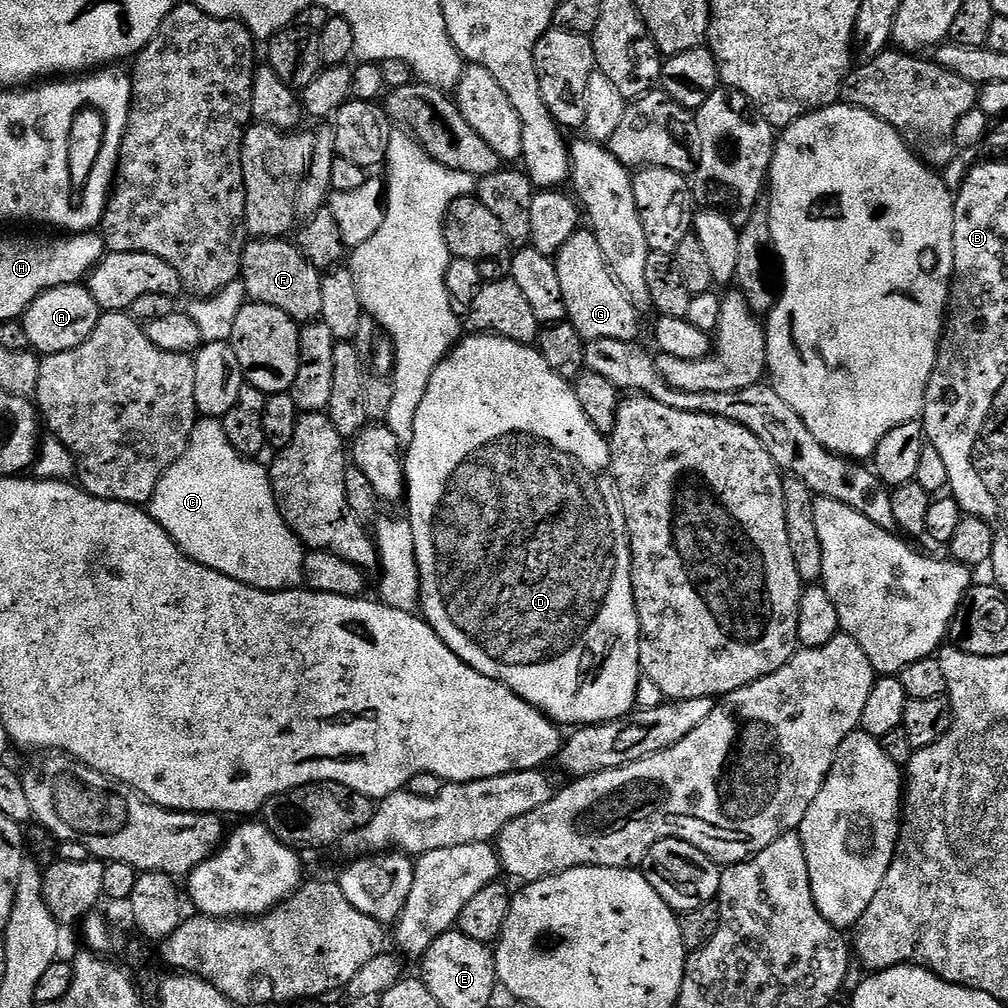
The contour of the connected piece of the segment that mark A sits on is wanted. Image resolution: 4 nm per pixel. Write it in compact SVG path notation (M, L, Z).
M83 283L63 284L42 293L29 306L22 317L26 330L29 349L44 356L53 356L66 350L74 350L94 334L94 326L98 326L102 310L98 302L90 294L90 290Z

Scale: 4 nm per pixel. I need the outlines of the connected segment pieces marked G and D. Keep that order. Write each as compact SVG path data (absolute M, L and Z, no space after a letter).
M577 230L554 257L558 270L558 282L562 282L562 298L567 323L576 328L585 341L598 338L618 338L635 341L640 332L640 320L636 317L637 305L628 299L612 276L598 246L598 238L590 230Z
M472 334L472 337L468 339L465 337L459 346L453 347L452 351L440 361L440 364L434 370L434 374L430 374L430 382L426 386L426 394L422 398L422 402L418 406L416 417L414 418L414 434L410 438L409 443L412 445L410 445L409 448L407 445L406 448L403 475L406 477L406 480L408 478L408 482L406 481L406 505L408 504L406 516L407 519L412 521L412 529L414 530L414 550L416 551L418 570L420 571L420 608L422 609L423 619L428 621L430 627L438 634L438 638L442 638L442 642L447 648L454 650L454 654L458 654L458 658L462 658L462 662L466 662L466 666L478 670L478 674L482 674L491 680L497 680L500 684L505 684L511 692L516 693L517 696L521 696L522 699L524 699L527 704L531 704L532 707L540 709L540 711L553 722L559 722L561 725L572 724L571 726L587 726L589 724L609 724L612 720L620 720L637 707L636 691L640 688L640 680L642 684L642 673L640 670L642 640L638 635L638 628L635 623L627 624L624 619L619 618L617 615L618 612L614 608L609 611L606 610L606 604L612 596L612 574L616 570L616 556L612 553L612 524L618 524L622 514L615 483L606 480L606 482L602 482L598 486L590 477L584 476L583 470L580 469L581 465L586 471L592 474L604 473L604 475L611 469L612 450L609 439L602 432L598 431L596 427L592 430L592 436L586 434L586 432L580 432L582 436L576 434L576 436L570 438L570 442L578 442L578 444L580 444L578 448L574 448L574 452L571 452L571 456L560 456L560 452L552 452L552 448L544 448L544 444L540 444L540 440L532 440L534 436L550 436L550 432L548 432L548 422L550 422L550 418L554 418L556 412L564 414L564 410L568 410L570 404L572 404L572 402L566 400L566 398L575 398L575 396L577 396L577 394L573 383L564 379L564 377L560 377L559 374L551 368L550 364L546 362L546 358L544 358L537 347L521 341L506 339L499 334Z

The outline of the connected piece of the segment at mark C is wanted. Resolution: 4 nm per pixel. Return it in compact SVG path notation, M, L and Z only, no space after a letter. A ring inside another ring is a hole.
M197 419L192 424L192 437L187 450L178 462L174 462L174 466L170 466L170 470L166 470L146 505L146 511L194 562L249 584L251 588L260 588L263 592L299 589L305 583L306 549L276 505L269 469L252 460L255 459L242 454L232 445L221 421Z

